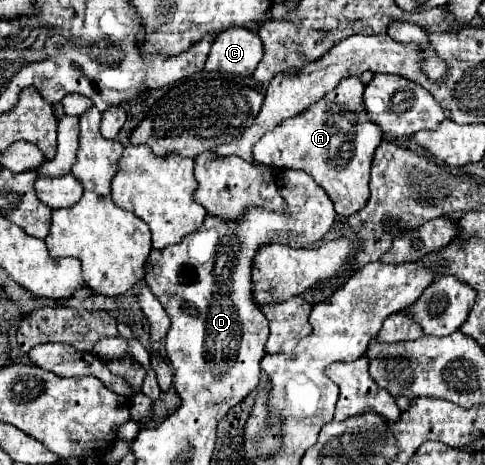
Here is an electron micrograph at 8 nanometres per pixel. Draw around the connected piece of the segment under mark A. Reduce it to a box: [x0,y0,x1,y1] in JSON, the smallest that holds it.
[254,78,382,216]

